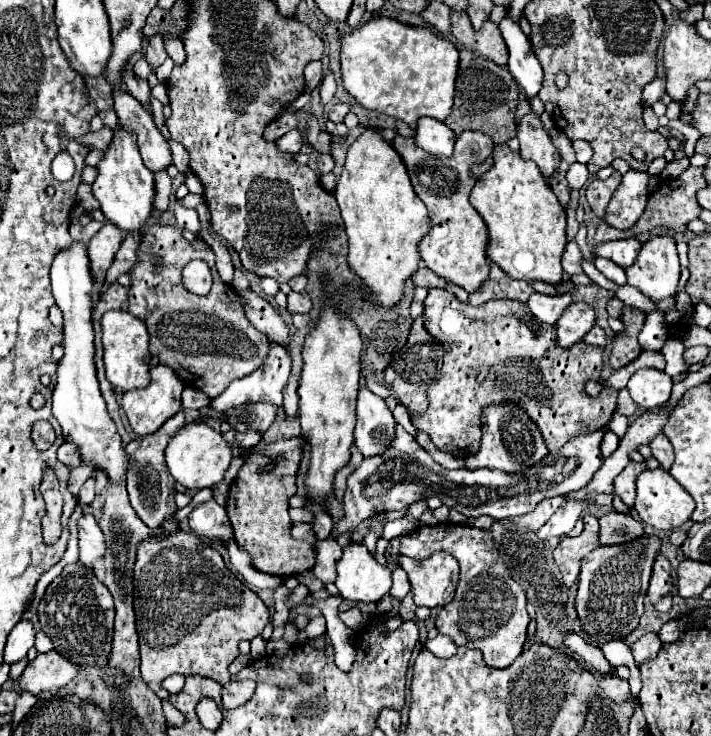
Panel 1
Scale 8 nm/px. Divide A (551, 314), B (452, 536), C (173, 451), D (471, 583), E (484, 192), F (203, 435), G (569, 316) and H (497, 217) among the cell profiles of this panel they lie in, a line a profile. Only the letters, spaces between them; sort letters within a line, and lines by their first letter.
A
B D
C F
E H
G

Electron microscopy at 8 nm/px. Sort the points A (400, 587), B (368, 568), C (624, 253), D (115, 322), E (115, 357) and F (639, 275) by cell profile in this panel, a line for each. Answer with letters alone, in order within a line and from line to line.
A
B
C
D E
F

